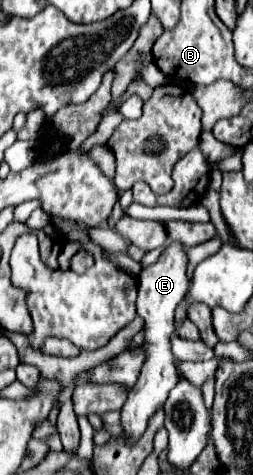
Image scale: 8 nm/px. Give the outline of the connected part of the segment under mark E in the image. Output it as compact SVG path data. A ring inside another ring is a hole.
M166 246L160 260L138 274L138 316L144 318L144 352L146 360L142 364L136 386L128 392L128 400L122 408L122 426L124 434L134 442L144 434L148 426L148 418L166 402L168 390L176 386L180 380L176 370L176 358L170 348L170 338L174 334L174 310L182 302L188 292L188 276L186 276L186 254L182 246Z

